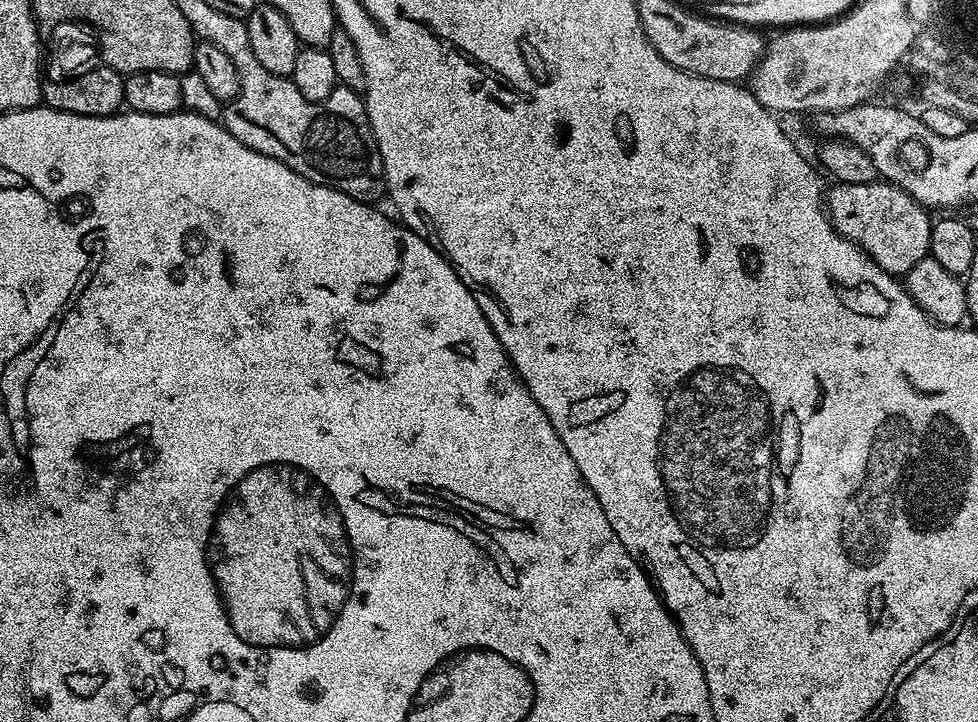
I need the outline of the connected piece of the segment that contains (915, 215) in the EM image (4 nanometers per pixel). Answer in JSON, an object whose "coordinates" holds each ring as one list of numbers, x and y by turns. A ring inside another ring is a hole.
{"coordinates":[[873,182,868,184,842,184,833,183,833,188,826,192,826,211,829,220,832,221,836,232,842,238,846,238,852,244,868,255,882,270,886,270,891,276,903,278,914,268,917,262,922,262,924,256,929,255,930,230,934,220,929,209,919,204,910,194,906,194,898,186,887,182]]}

